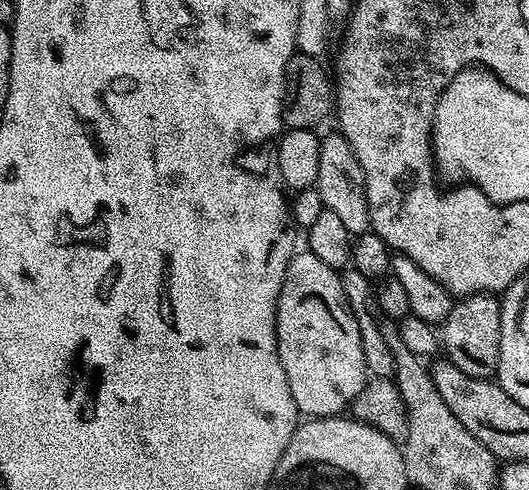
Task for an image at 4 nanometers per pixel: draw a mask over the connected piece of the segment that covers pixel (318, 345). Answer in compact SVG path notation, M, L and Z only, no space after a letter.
M309 251L295 252L284 271L276 311L276 339L280 363L288 379L288 391L292 391L299 414L310 419L345 414L368 380L364 350L360 343L360 327L346 301L339 270L328 263L320 263L320 259Z

